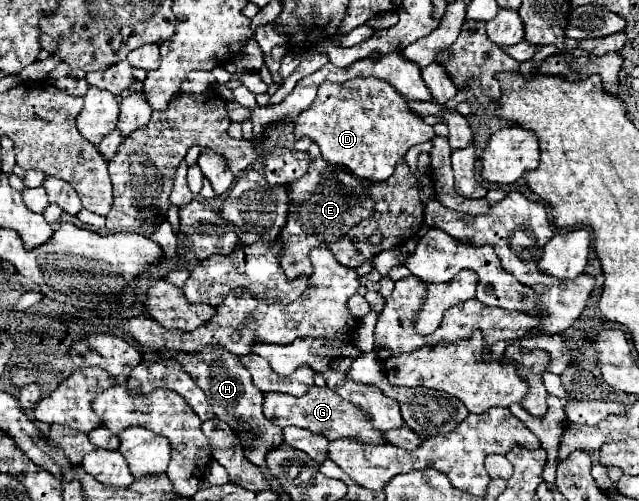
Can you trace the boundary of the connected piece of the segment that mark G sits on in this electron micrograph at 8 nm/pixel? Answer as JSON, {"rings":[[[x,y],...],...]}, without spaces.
{"rings":[[[313,385],[313,389],[309,389],[309,393],[303,397],[291,397],[291,395],[283,395],[283,393],[269,392],[265,395],[263,413],[271,423],[275,423],[279,427],[293,425],[299,429],[307,429],[311,433],[319,433],[319,435],[327,437],[329,441],[335,441],[341,437],[355,437],[355,441],[365,441],[367,445],[385,443],[381,437],[381,431],[373,429],[371,421],[359,408],[337,393],[333,393],[329,387]]]}

